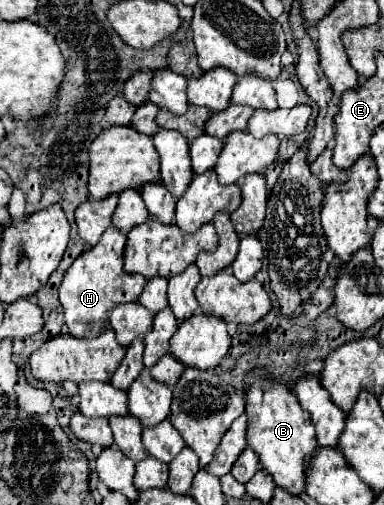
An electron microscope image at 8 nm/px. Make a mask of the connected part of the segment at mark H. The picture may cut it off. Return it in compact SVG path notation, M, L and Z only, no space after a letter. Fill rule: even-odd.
M108 227L104 231L100 243L92 247L90 251L84 251L76 257L76 261L66 271L62 283L60 283L60 303L64 307L64 319L74 337L88 337L98 335L104 329L104 321L108 321L108 311L126 301L136 301L146 279L142 275L128 275L124 271L124 251L126 235L120 233L118 227Z

